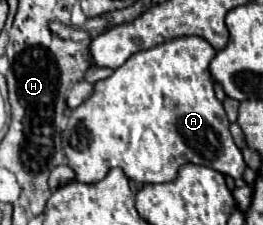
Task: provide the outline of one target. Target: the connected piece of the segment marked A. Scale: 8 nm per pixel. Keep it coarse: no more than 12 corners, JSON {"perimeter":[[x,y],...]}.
{"perimeter":[[178,37],[134,53],[72,111],[76,179],[170,183],[246,163],[208,69]]}

